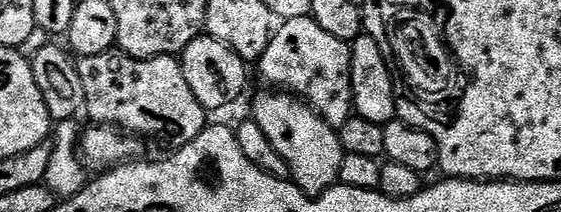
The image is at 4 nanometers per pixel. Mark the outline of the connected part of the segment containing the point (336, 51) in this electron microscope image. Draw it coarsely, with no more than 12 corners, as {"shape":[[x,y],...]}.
{"shape":[[282,21],[256,69],[334,129],[354,113],[350,45]]}

